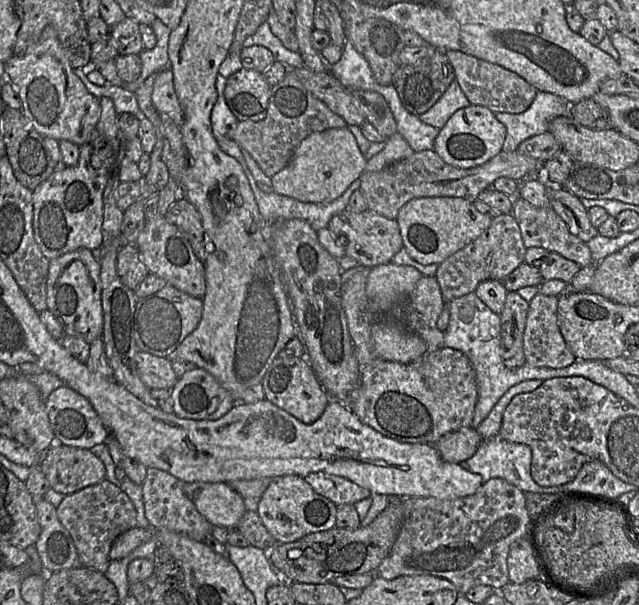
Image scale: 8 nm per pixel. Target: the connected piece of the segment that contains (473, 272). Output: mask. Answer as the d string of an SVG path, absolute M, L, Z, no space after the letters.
M511 213L500 214L492 219L489 227L478 238L439 264L435 278L441 289L444 308L438 317L437 328L443 332L448 328L448 304L452 300L475 292L477 286L486 280L502 281L524 263L526 250L515 218Z

